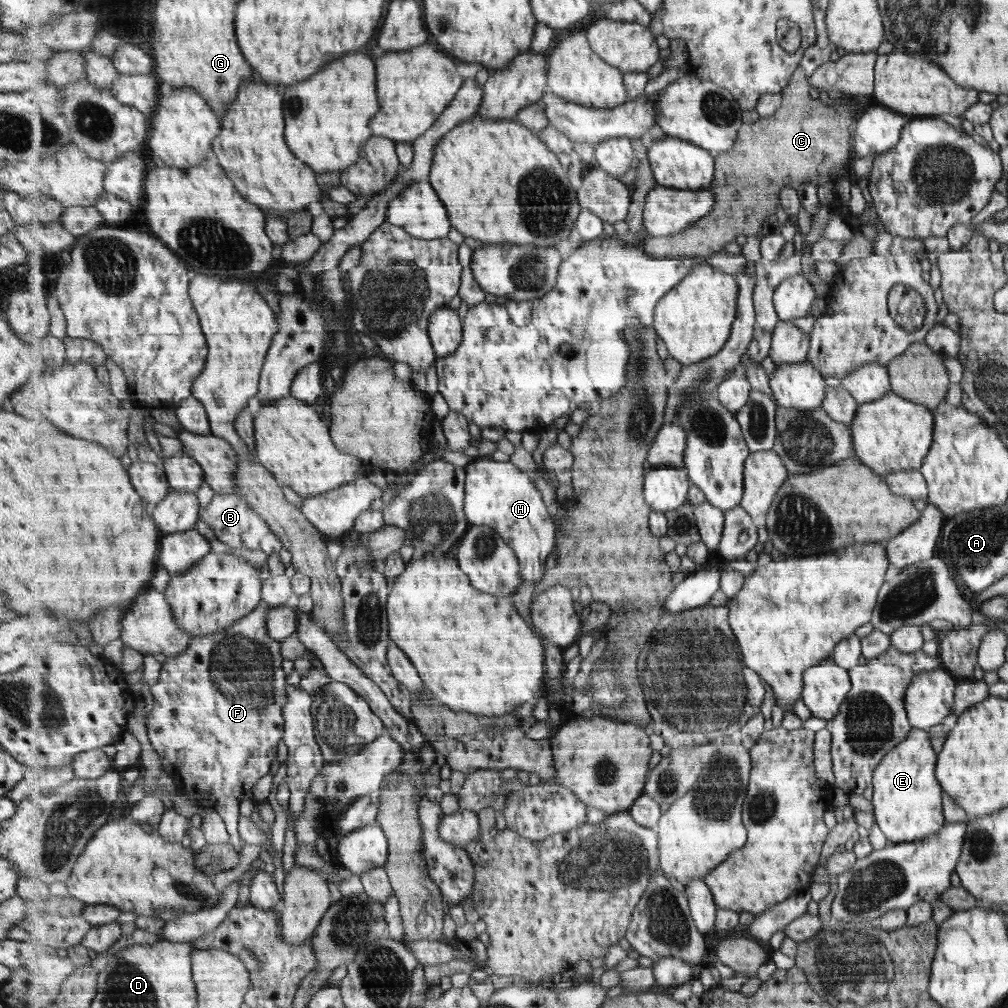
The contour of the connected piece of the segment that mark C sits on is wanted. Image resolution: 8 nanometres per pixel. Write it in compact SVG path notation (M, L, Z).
M799 66L791 76L789 84L781 92L782 102L778 111L771 116L760 118L754 124L743 124L735 147L716 156L716 174L711 186L713 194L717 196L713 212L681 233L667 237L647 237L643 241L643 246L651 258L709 260L713 254L722 252L727 243L736 243L742 234L746 237L758 235L763 220L777 212L781 204L779 192L783 188L789 186L797 190L804 183L828 183L835 170L839 169L839 173L844 171L854 149L854 146L851 146L851 140L854 140L851 126L856 124L857 116L861 115L863 104L857 98L850 98L851 96L847 95L834 102L834 106L829 106L824 104L823 100L813 100L813 96L809 95L809 87L809 78L804 68Z

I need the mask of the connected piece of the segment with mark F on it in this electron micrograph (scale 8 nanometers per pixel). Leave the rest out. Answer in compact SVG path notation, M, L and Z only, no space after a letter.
M262 600L252 614L234 626L193 638L185 653L164 659L159 682L150 689L154 698L147 726L150 744L159 754L163 770L175 778L179 791L188 797L199 800L224 794L249 801L257 780L276 767L277 746L286 727L283 707L289 700L289 675L283 666L282 644L270 638L266 628L270 608Z

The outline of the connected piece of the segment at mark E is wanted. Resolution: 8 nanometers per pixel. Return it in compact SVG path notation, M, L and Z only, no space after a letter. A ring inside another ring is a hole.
M912 729L883 758L874 774L874 818L888 844L920 841L936 835L947 823L942 814L942 787L935 779L935 750L925 730Z

